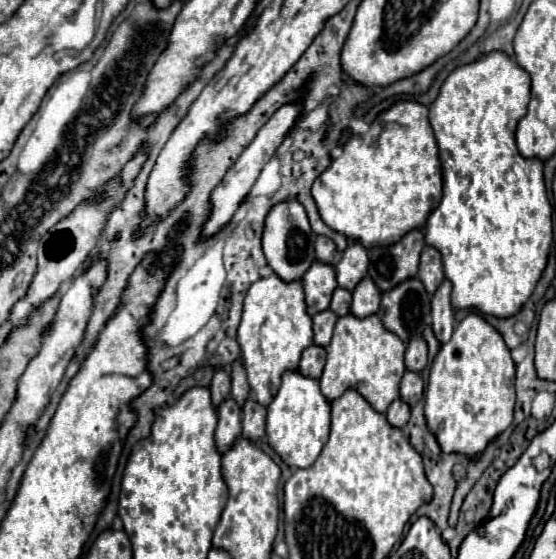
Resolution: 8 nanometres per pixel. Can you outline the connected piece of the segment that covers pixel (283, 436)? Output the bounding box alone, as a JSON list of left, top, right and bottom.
[266,370,330,468]

